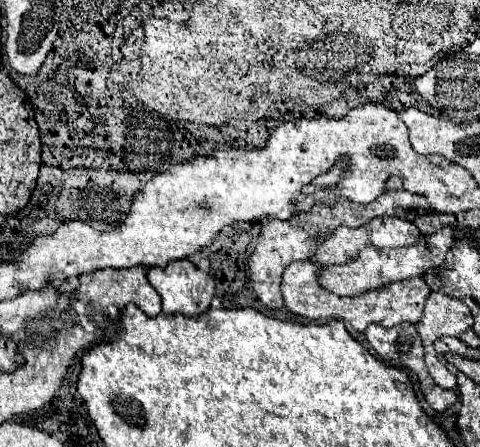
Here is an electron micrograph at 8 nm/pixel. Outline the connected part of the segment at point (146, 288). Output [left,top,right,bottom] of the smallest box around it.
[70,266,162,318]

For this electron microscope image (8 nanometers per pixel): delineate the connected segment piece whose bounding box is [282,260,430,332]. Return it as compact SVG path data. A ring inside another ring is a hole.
M312 260L292 262L286 266L286 270L282 274L282 296L284 296L288 310L298 316L310 318L314 322L322 322L322 324L326 324L330 320L342 320L348 328L352 328L356 332L364 332L372 322L386 326L386 328L392 328L402 322L412 322L412 324L420 322L424 302L430 294L430 286L426 284L426 280L422 276L414 276L414 278L408 278L402 282L394 282L380 290L370 290L356 298L342 298L342 296L336 296L320 286L320 282L318 282L320 272L322 272L322 266Z

